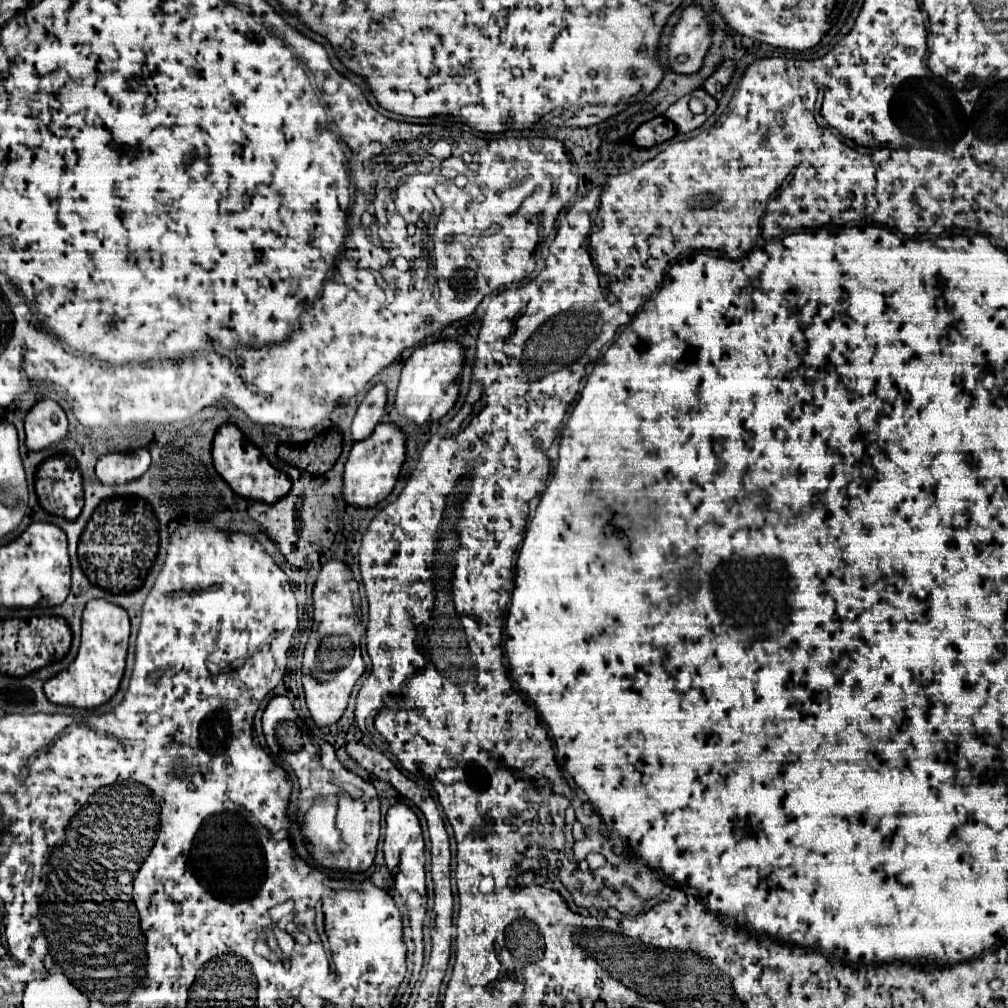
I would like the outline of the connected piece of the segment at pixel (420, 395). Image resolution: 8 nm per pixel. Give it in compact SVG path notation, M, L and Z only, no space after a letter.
M447 339L417 347L403 365L395 409L417 425L439 421L441 417L445 417L459 397L459 375L463 363L465 363L465 349L457 341Z

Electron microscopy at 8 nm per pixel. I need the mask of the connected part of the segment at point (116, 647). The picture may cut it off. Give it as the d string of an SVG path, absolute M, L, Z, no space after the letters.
M91 599L83 611L83 633L81 647L75 661L45 681L45 695L57 705L75 705L83 709L93 709L107 703L119 689L119 681L125 669L129 641L129 615L121 605L105 599Z

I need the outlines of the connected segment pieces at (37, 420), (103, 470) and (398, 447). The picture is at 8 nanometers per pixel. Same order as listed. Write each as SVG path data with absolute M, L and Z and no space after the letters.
M49 397L37 401L25 415L25 433L31 451L41 451L63 439L67 435L67 415L63 407Z
M147 447L127 453L107 453L97 461L97 477L101 483L127 483L141 477L151 463Z
M379 423L367 439L361 439L353 445L343 477L347 503L357 507L373 507L391 493L405 461L405 441L405 433L395 423Z

